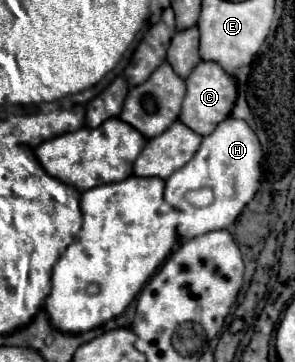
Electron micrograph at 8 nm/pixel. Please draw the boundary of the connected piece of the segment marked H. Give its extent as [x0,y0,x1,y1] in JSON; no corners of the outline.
[164,118,262,238]

